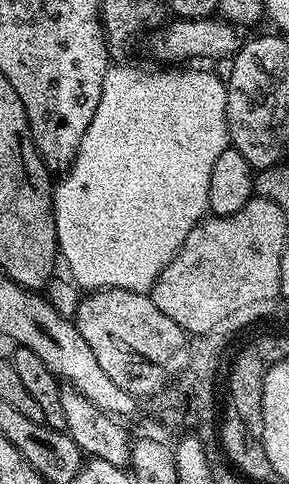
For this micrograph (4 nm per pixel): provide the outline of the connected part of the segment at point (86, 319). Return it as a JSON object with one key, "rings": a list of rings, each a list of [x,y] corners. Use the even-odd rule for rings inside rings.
{"rings":[[[106,287],[103,291],[84,294],[73,322],[89,349],[93,349],[101,369],[121,389],[136,397],[154,396],[172,378],[171,366],[178,361],[183,346],[189,343],[177,321],[165,317],[150,294],[129,289]]]}

